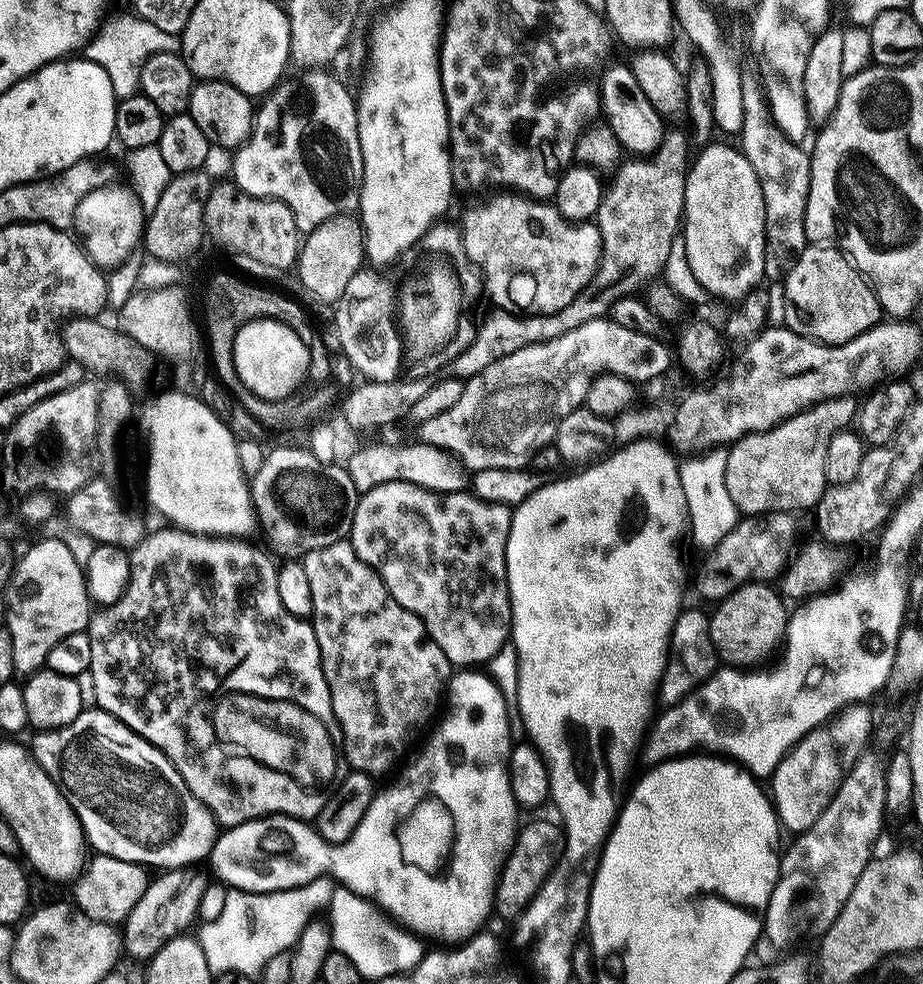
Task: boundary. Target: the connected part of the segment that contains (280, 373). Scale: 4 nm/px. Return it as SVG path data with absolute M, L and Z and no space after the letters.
M255 320L242 330L238 330L238 338L234 338L234 366L238 377L254 395L266 400L287 400L297 390L303 380L309 379L310 350L303 336L293 328L277 320Z

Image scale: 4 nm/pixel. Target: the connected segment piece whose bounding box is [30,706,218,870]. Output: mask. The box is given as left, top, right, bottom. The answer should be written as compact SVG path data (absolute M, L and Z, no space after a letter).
M92 706L87 710L81 710L78 718L74 718L74 722L70 722L65 728L50 728L40 730L35 733L32 744L30 743L30 752L34 757L37 765L44 775L51 778L53 784L60 787L62 795L68 799L71 808L76 811L76 819L84 828L84 835L87 843L92 844L97 853L101 856L113 856L114 858L122 858L126 862L134 862L151 866L153 864L158 870L179 870L185 866L195 865L195 860L200 860L209 855L212 847L216 845L218 835L218 825L216 817L212 815L212 811L203 804L198 798L194 798L194 794L186 786L186 782L182 778L182 774L178 774L178 770L174 767L159 750L156 749L150 742L146 742L134 730L130 730L118 718L111 716L109 712L101 712L99 708Z

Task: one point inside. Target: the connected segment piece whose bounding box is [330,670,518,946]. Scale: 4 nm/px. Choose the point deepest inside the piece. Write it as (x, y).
(429, 851)

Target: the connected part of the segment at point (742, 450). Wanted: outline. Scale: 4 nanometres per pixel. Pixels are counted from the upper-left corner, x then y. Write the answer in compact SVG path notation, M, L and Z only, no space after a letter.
M846 395L814 403L804 411L781 420L779 424L775 424L765 432L750 432L735 441L728 448L726 458L726 490L730 494L730 502L734 502L737 513L760 518L765 514L777 512L796 514L799 513L799 508L815 509L825 488L829 487L826 478L826 450L830 450L830 438L834 438L836 432L847 429L851 425L848 423L851 420L853 423L857 416L857 401L851 395Z

